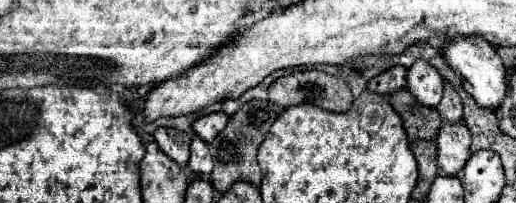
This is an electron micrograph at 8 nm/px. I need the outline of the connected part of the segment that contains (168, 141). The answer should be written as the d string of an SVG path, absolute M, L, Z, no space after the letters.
M157 128L155 130L155 142L157 146L181 168L187 166L189 160L189 146L191 146L191 136L177 130L177 128Z

